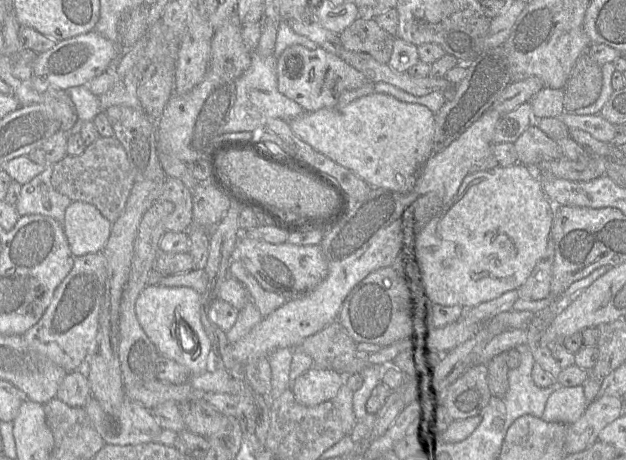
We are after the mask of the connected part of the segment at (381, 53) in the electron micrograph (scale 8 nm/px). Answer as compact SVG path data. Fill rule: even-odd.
M357 18L339 34L343 47L348 51L371 55L380 63L388 63L395 37L382 29L374 19Z

